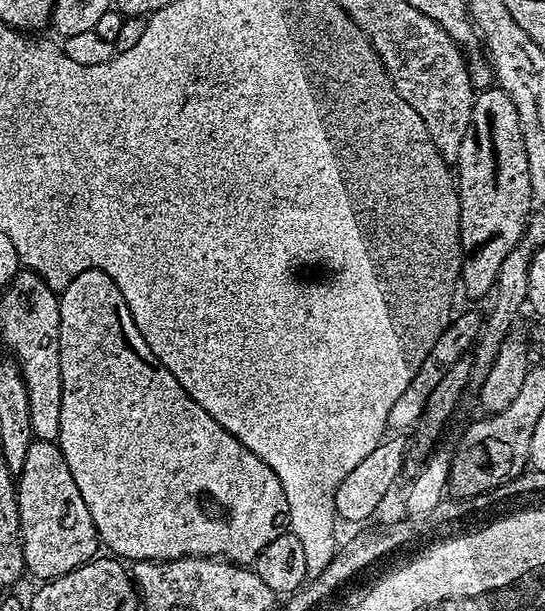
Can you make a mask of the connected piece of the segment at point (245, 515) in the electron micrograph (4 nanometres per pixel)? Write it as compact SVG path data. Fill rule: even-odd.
M99 270L80 272L60 292L58 300L60 304L60 380L62 381L62 395L60 396L60 432L58 433L58 446L62 450L64 460L68 460L68 468L72 472L72 480L76 480L76 488L80 488L80 496L84 496L84 504L88 504L88 512L92 512L92 520L96 524L98 541L103 547L106 546L111 555L119 559L135 562L171 562L177 558L217 558L234 563L235 566L249 567L276 540L276 536L287 533L290 520L288 500L284 496L284 488L280 488L280 480L276 480L276 472L260 460L236 436L232 436L184 388L180 388L180 380L152 356L152 348L140 336L140 328L136 328L136 320L132 320L132 312L128 312L128 304L124 304L124 296L120 296L120 288L108 276ZM207 494L216 505L222 506L226 518L213 518L206 514L202 507L202 497Z

